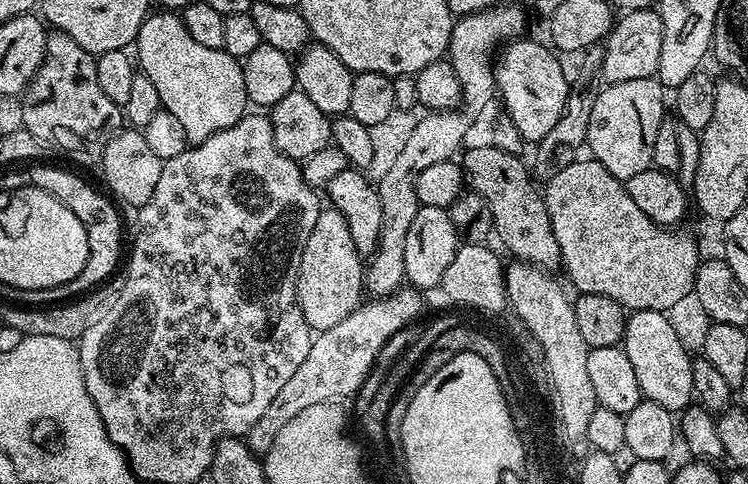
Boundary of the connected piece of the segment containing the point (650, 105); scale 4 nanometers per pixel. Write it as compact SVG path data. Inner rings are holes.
M634 78L634 82L605 83L591 111L586 143L591 159L597 160L614 178L627 182L634 174L653 167L654 138L658 126L666 118L664 112L666 89L655 78Z

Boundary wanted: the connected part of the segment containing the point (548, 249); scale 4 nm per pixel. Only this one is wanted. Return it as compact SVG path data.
M495 146L467 149L463 156L462 171L466 177L467 187L473 192L482 194L482 198L486 198L490 202L490 214L494 214L492 231L498 237L498 240L500 236L501 242L508 247L508 252L512 255L512 258L525 264L532 264L536 268L543 268L545 270L559 269L561 262L558 238L554 238L554 230L550 222L548 207L544 201L541 189L539 187L535 188L537 185L530 175L529 165L525 161L523 164L519 160L521 157L517 153L507 152Z

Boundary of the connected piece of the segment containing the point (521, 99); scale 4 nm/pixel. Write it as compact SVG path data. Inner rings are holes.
M517 38L503 45L494 67L496 91L507 119L518 130L521 141L529 140L529 145L535 146L553 130L566 110L570 76L561 57L547 43L528 39Z

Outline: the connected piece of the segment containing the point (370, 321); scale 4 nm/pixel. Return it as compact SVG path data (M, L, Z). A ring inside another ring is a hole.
M402 286L391 296L374 298L361 304L342 322L319 333L313 339L305 361L294 370L293 377L278 390L278 395L270 402L269 408L245 433L247 447L257 454L266 454L272 448L278 431L302 410L357 395L389 338L394 333L403 331L409 325L407 323L421 312L421 296L423 295L419 289Z

